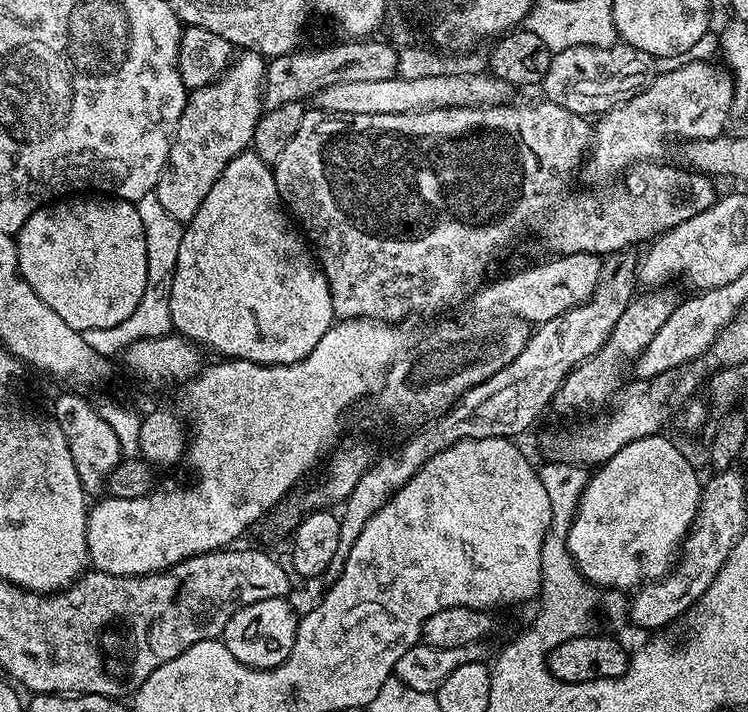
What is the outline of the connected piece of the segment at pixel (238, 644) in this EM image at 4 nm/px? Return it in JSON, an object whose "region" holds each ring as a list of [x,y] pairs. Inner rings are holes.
{"region":[[[266,598],[239,608],[226,622],[222,637],[226,650],[247,668],[277,668],[290,654],[296,637],[298,612],[288,602],[284,598]]]}

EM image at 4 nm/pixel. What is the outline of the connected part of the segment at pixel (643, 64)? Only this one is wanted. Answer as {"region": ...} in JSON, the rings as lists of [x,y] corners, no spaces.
{"region":[[[623,42],[611,44],[608,48],[570,46],[570,50],[552,53],[550,70],[546,70],[542,85],[543,99],[579,116],[592,118],[642,94],[642,90],[656,79],[656,66],[653,56]]]}

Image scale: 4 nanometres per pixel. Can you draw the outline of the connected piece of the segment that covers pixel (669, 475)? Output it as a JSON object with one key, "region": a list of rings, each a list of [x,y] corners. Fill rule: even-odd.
{"region":[[[664,434],[638,438],[622,446],[614,458],[599,465],[589,475],[579,507],[568,524],[566,538],[572,542],[572,551],[578,557],[581,574],[589,583],[603,590],[635,590],[668,575],[678,559],[680,545],[696,520],[701,487],[701,477],[696,477],[691,462],[680,453],[679,446],[667,440]]]}

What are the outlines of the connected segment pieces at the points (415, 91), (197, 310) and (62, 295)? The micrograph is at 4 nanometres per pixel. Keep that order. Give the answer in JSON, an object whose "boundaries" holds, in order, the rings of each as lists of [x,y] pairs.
{"boundaries":[[[[478,70],[458,75],[427,75],[426,78],[392,79],[361,82],[341,82],[321,90],[314,97],[315,107],[326,114],[400,114],[421,112],[432,108],[488,107],[505,103],[513,95],[512,85],[491,73]]],[[[254,150],[238,153],[228,163],[226,170],[222,170],[222,174],[218,174],[218,182],[214,182],[214,186],[210,186],[210,194],[206,194],[206,198],[202,198],[202,206],[198,206],[198,214],[194,214],[194,218],[187,221],[182,234],[182,246],[178,246],[178,266],[174,270],[174,282],[170,286],[172,328],[201,349],[209,348],[210,351],[217,352],[217,357],[220,358],[245,360],[259,364],[293,364],[306,358],[306,354],[310,354],[310,350],[314,350],[314,346],[318,346],[318,342],[322,342],[322,334],[326,334],[326,330],[332,328],[335,316],[336,311],[330,298],[330,286],[326,282],[324,271],[320,269],[305,237],[298,231],[297,225],[290,219],[284,203],[281,202],[272,168]]],[[[76,194],[71,198],[60,198],[40,208],[15,233],[20,275],[74,330],[103,330],[118,326],[134,314],[142,294],[146,290],[146,230],[138,210],[131,200],[117,200],[107,194]]]]}

